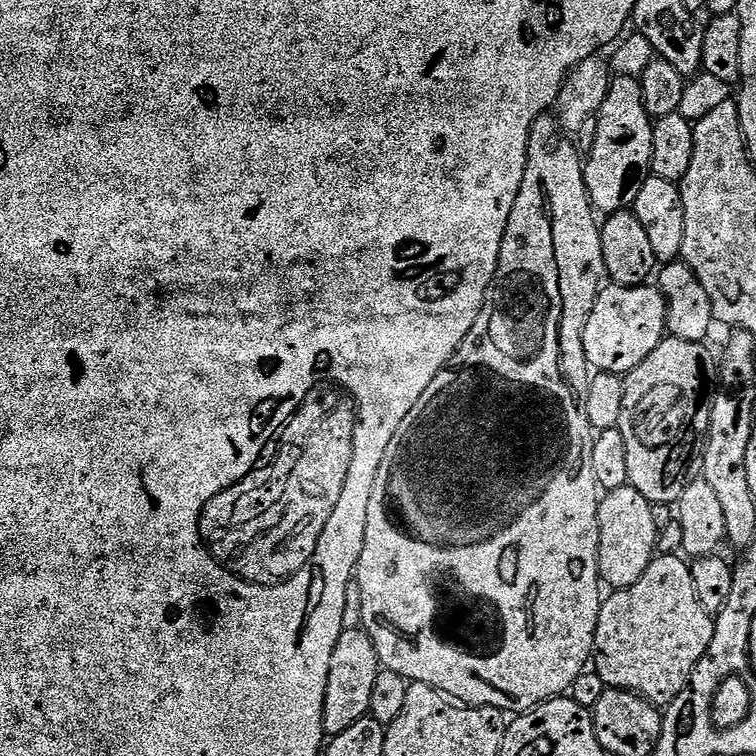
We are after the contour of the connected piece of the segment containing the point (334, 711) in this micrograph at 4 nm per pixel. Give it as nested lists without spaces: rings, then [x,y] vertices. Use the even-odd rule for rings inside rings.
[[[363,627],[345,628],[334,646],[334,654],[330,658],[330,674],[326,682],[324,731],[329,737],[342,734],[342,730],[350,730],[354,722],[369,715],[368,707],[370,694],[374,691],[374,678],[378,678],[381,670],[382,665],[374,642]]]

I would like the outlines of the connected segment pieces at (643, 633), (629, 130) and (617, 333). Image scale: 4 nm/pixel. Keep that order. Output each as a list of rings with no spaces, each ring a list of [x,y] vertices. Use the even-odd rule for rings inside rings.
[[[676,554],[657,555],[634,586],[615,589],[611,595],[598,614],[594,671],[609,688],[634,692],[657,706],[672,704],[706,654],[716,625],[713,613],[702,610],[694,594],[689,561]]]
[[[617,75],[595,115],[598,130],[594,146],[583,161],[584,185],[597,213],[611,214],[631,209],[652,171],[653,117],[642,102],[642,86],[635,76]]]
[[[621,284],[601,287],[600,296],[594,302],[594,306],[586,314],[588,320],[584,324],[584,333],[580,340],[584,343],[584,356],[588,364],[596,372],[612,372],[618,377],[623,377],[634,366],[638,366],[650,353],[665,339],[668,327],[668,303],[664,301],[664,295],[659,287],[641,286],[639,288],[627,288]]]

